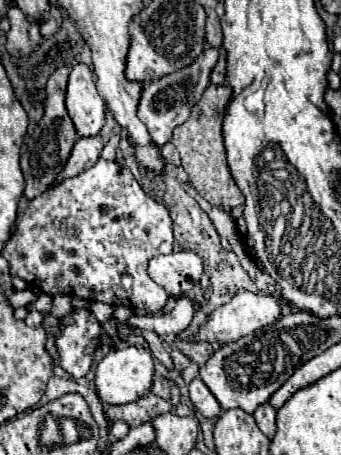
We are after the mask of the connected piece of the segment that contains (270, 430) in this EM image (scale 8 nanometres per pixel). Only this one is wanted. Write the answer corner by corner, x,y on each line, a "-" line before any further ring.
260,405
260,407
252,413
252,417
256,419
260,431
262,431
268,439
272,439
274,433
276,433
276,409
272,409
272,407
268,407
268,405

